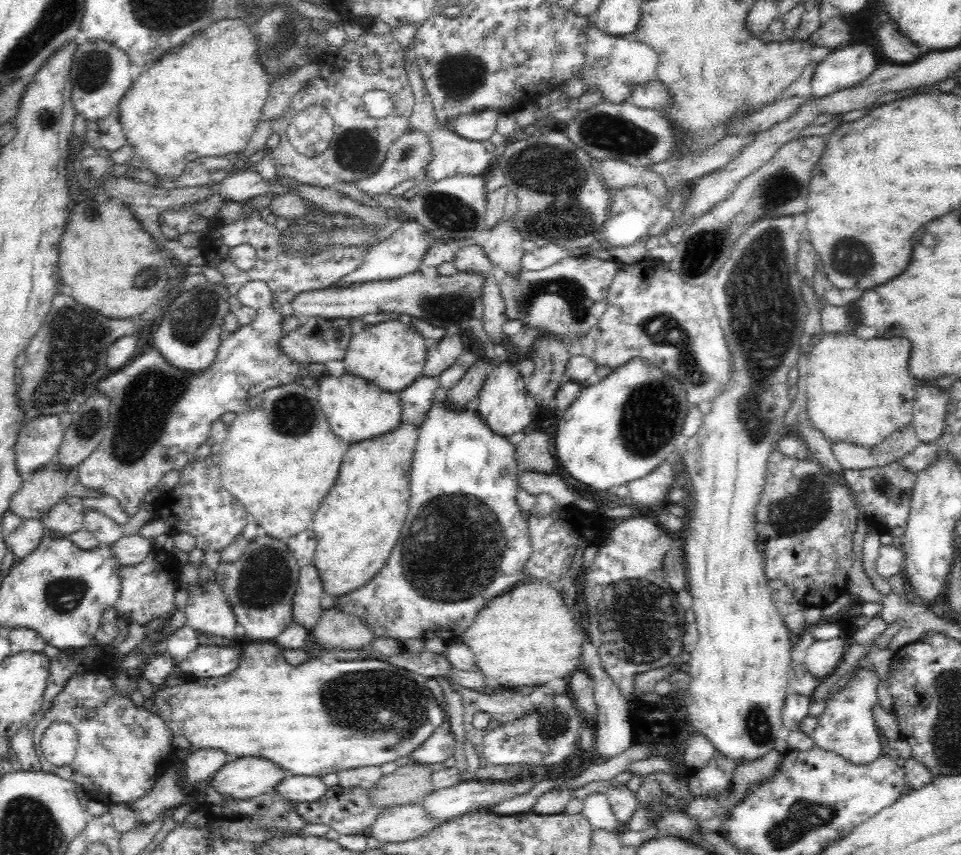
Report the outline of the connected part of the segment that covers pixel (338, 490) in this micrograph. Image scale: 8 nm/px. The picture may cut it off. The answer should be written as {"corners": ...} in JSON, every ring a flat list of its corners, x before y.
{"corners":[[401,423,396,430,349,445,339,470,334,486,320,504,320,510,314,514,314,534,317,538,312,565,299,570,296,592,292,598,292,623,304,628,308,634,314,629,324,612,320,605,321,596,340,597,368,584,377,572,387,565,388,554,392,552,400,528,408,510,409,476,413,454,417,444,416,426]]}

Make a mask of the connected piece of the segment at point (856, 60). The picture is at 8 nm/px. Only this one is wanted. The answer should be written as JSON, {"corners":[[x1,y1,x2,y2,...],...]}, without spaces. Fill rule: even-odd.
{"corners":[[851,42,844,47,829,50,828,55,815,69,812,76,812,89,814,96,828,96,832,92,857,86,861,80,867,80,876,72,878,60,874,48,868,44]]}

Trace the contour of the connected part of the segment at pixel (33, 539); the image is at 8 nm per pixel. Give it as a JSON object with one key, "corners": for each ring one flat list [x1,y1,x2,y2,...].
{"corners":[[24,519,18,528,3,536,3,541,6,549,14,554,16,562,28,556,46,532,41,519]]}

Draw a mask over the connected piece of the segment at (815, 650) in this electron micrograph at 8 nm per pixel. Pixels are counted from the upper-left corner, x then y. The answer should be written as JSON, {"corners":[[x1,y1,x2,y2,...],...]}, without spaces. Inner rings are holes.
{"corners":[[846,635,835,639,814,641,806,647,803,664,816,678,832,674,846,652]]}

